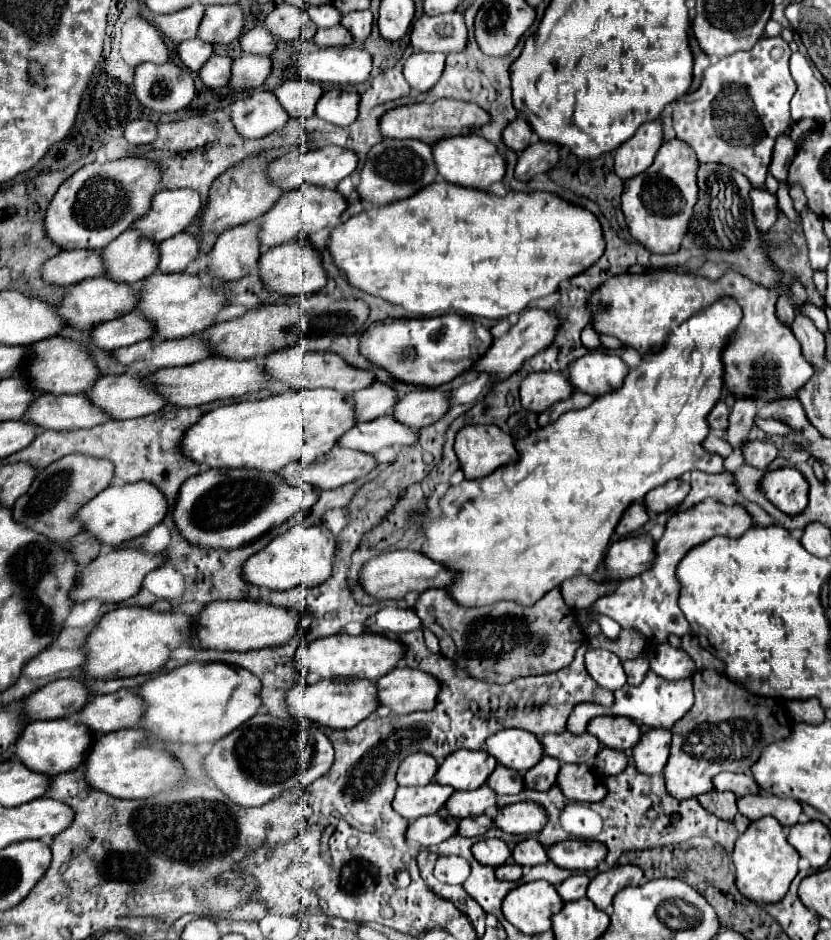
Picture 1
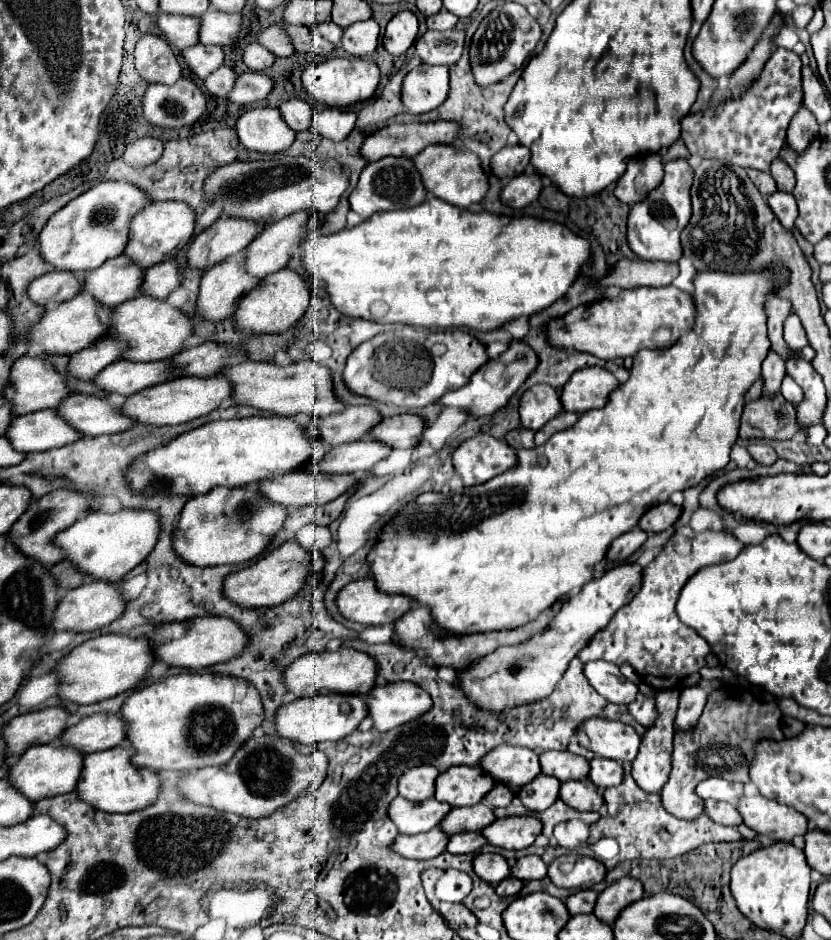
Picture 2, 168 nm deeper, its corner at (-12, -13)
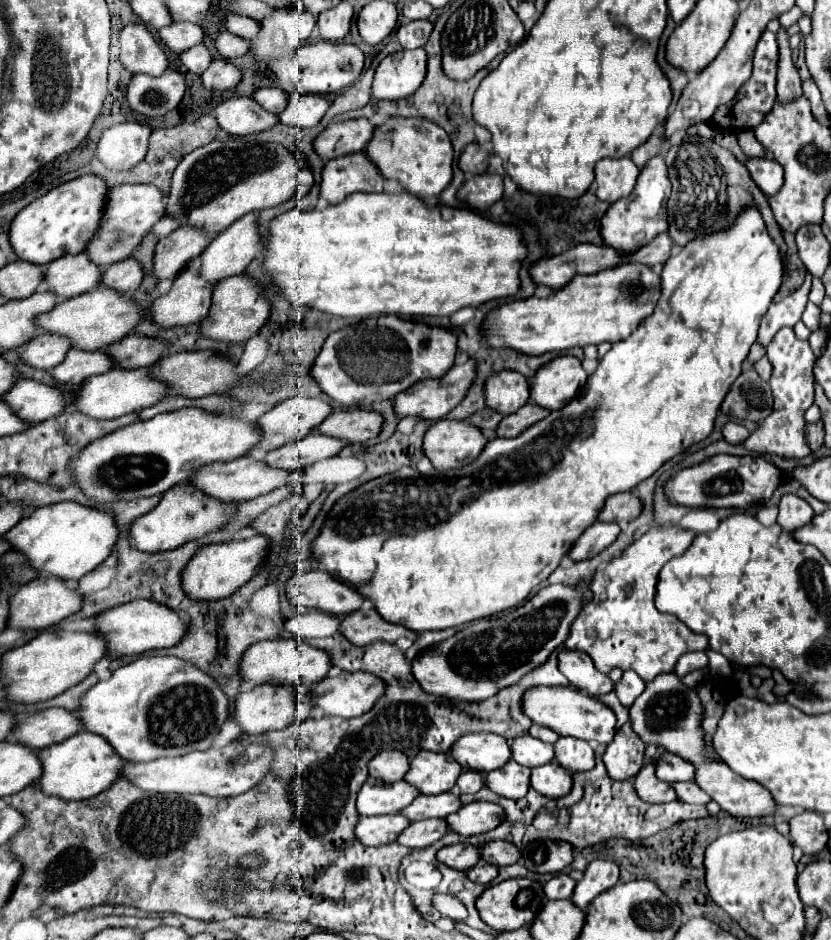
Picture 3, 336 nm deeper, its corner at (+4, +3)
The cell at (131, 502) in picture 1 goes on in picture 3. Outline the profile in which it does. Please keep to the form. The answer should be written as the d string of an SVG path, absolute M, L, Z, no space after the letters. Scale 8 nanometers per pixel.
M78 502L40 506L20 520L10 532L6 532L6 538L14 550L24 552L36 570L40 568L42 572L64 580L80 580L86 572L102 564L110 556L118 536L120 528L112 512L82 506Z

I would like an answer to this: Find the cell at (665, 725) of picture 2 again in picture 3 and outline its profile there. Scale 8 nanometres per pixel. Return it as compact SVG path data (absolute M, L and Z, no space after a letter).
M626 722L614 736L612 744L608 744L604 752L604 764L614 780L630 780L644 766L646 744L632 732L632 724Z

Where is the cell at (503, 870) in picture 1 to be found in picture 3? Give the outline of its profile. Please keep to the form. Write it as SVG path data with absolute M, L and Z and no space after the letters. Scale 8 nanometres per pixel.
M480 862L476 864L474 868L470 868L468 872L468 878L474 880L474 882L480 882L480 884L490 884L496 876L498 876L498 868L488 864L488 862Z

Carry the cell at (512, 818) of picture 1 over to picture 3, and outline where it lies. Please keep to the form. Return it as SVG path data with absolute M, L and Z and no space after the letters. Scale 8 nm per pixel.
M472 802L448 816L450 828L460 836L474 836L494 830L502 824L504 810L492 802Z

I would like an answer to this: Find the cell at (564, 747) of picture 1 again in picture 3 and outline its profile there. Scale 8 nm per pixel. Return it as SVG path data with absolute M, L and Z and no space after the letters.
M526 734L512 742L512 760L516 760L522 766L528 766L528 768L544 766L554 760L552 748L554 748L552 744L546 744L542 740L532 738L530 734Z

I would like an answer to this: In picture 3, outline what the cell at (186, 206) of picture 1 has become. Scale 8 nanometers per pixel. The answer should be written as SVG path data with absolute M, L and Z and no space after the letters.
M122 184L110 188L100 228L86 248L90 260L102 268L108 268L110 264L128 258L162 216L164 216L164 194L158 188L152 188L152 184Z

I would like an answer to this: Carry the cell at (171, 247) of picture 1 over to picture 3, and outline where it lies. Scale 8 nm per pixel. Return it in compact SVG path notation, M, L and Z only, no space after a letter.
M128 258L122 260L120 264L112 264L112 268L106 268L104 276L102 276L102 284L118 290L122 294L130 294L134 290L138 290L138 286L144 280L144 270L140 266L140 262L136 258Z

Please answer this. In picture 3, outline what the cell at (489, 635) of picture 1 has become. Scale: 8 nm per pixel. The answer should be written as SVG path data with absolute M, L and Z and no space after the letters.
M376 608L356 610L348 614L340 626L340 632L356 646L366 646L378 640L394 644L398 638L416 640L416 632L408 632L408 628L400 628L400 624L388 624L380 620L380 612Z

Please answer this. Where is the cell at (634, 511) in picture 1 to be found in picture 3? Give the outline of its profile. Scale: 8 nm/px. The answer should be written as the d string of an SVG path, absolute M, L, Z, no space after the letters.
M596 522L596 524L592 524L590 528L584 530L580 540L576 540L576 544L572 546L570 558L574 562L578 562L578 560L586 560L586 558L596 556L604 548L608 548L618 538L618 534L620 534L620 526L618 524Z

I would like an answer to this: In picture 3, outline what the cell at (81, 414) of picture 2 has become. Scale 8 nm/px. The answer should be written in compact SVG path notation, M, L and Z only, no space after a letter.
M20 380L2 400L10 404L20 418L34 424L60 416L68 408L68 400L58 386L40 384L36 380Z

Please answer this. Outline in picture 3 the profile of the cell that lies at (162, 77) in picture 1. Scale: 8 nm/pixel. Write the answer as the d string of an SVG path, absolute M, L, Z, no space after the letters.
M166 70L162 76L134 74L128 84L128 104L144 116L162 116L174 110L186 92L186 80L176 70Z

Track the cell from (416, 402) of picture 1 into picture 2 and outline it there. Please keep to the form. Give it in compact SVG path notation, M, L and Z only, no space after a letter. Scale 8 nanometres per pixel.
M396 414L380 420L372 430L372 438L390 448L414 448L422 438L424 422L414 414Z

